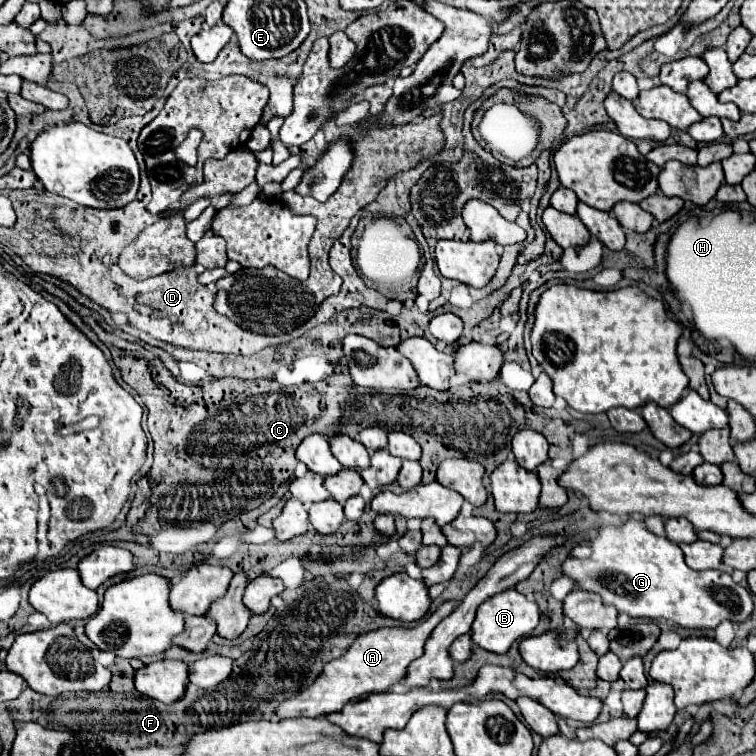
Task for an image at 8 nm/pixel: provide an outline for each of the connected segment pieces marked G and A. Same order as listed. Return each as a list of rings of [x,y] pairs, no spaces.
[[[628,517],[622,525],[598,527],[594,539],[588,541],[588,547],[592,549],[592,555],[588,559],[578,559],[570,555],[564,561],[562,565],[564,575],[574,579],[576,587],[598,593],[604,605],[612,605],[618,611],[628,613],[630,617],[666,619],[686,629],[714,629],[724,619],[744,621],[752,613],[752,597],[742,585],[734,583],[728,573],[718,569],[706,569],[706,571],[690,569],[684,561],[682,549],[676,543],[672,543],[668,537],[648,531],[644,525],[644,519]]]
[[[450,601],[442,603],[432,615],[426,619],[420,619],[412,627],[382,627],[370,633],[362,633],[356,637],[356,641],[348,647],[348,651],[340,657],[324,665],[324,671],[320,677],[300,695],[284,701],[276,713],[282,719],[288,717],[322,717],[326,713],[340,711],[344,703],[360,699],[368,693],[384,693],[394,683],[406,677],[408,665],[418,659],[424,653],[424,643],[430,637],[432,629],[452,613],[454,605]]]

